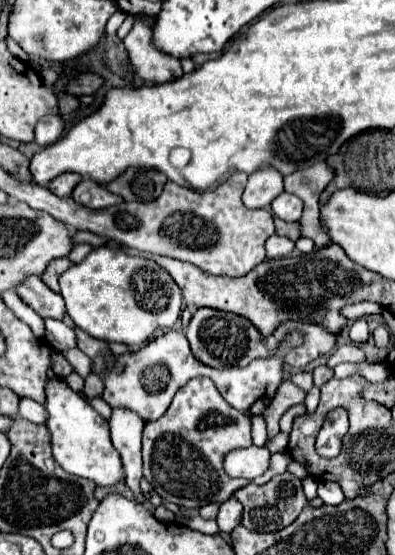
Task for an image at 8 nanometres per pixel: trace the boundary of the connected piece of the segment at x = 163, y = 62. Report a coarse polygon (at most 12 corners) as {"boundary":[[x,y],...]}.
{"boundary":[[136,22],[124,38],[136,74],[152,84],[182,76],[178,58],[154,46],[152,28]]}

